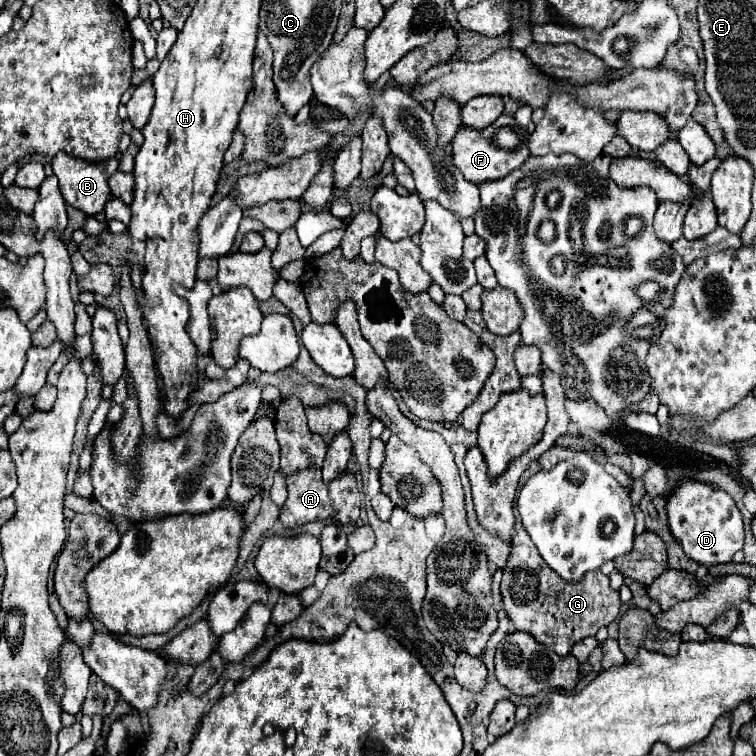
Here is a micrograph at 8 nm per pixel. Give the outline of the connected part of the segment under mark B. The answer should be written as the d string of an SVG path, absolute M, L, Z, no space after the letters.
M58 152L52 158L52 168L60 180L60 192L66 200L66 204L82 210L88 216L96 216L104 210L104 204L112 196L110 188L108 188L108 178L112 176L114 170L118 170L118 158L116 156L114 156L114 160L104 160L104 164L88 164L86 160L76 160L76 158L66 156L64 152Z

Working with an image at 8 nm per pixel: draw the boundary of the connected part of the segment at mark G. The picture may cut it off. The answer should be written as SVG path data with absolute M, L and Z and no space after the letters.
M520 530L512 538L512 554L500 582L502 600L508 616L518 630L530 632L540 644L550 646L560 656L568 656L572 646L586 636L594 636L602 626L608 626L620 614L618 590L610 588L608 576L600 570L588 572L578 584L568 584L544 564L530 536Z

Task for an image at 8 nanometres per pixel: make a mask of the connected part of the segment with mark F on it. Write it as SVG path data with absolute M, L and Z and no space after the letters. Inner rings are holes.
M502 114L494 124L490 124L484 130L472 130L472 128L460 128L452 140L452 154L454 154L454 164L460 168L460 172L464 174L466 180L474 182L474 184L482 184L482 182L492 182L492 180L500 180L504 176L508 176L512 170L520 168L520 164L524 164L530 158L528 152L528 130L520 128L520 124L516 124L516 120L512 116ZM500 128L512 128L518 134L518 146L512 150L504 150L498 148L494 144L496 132Z

